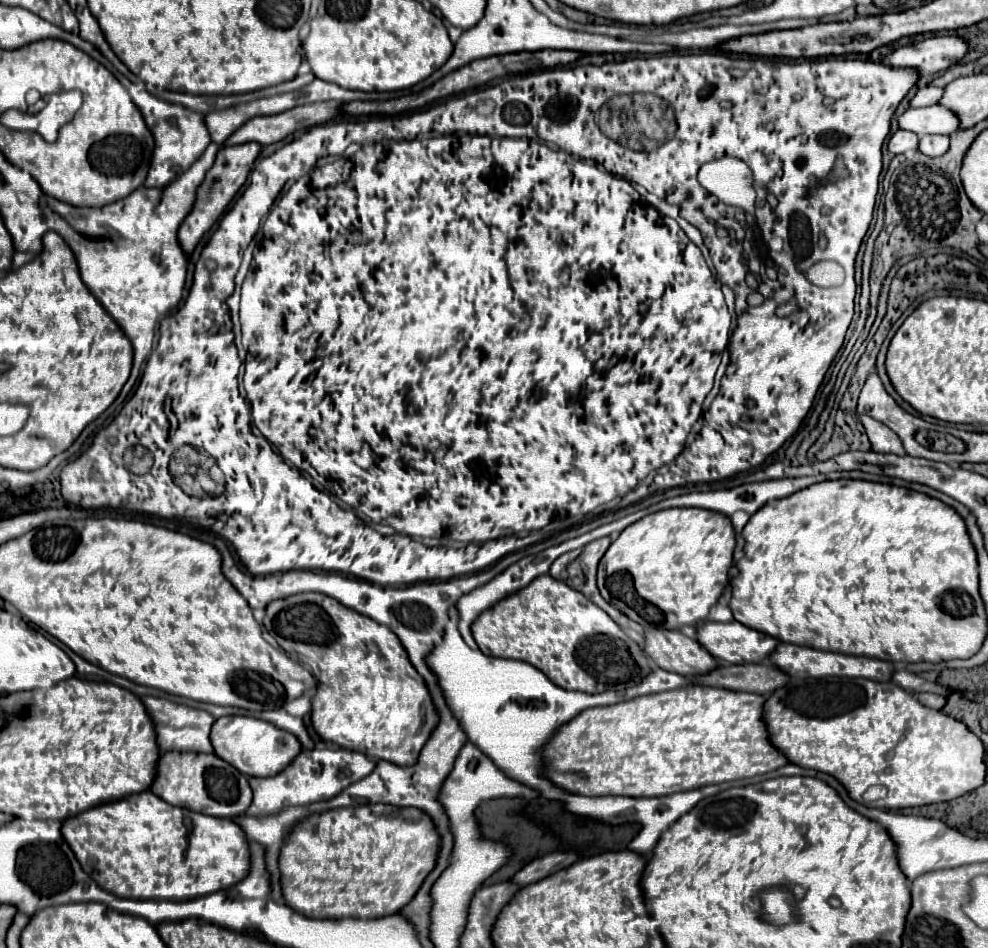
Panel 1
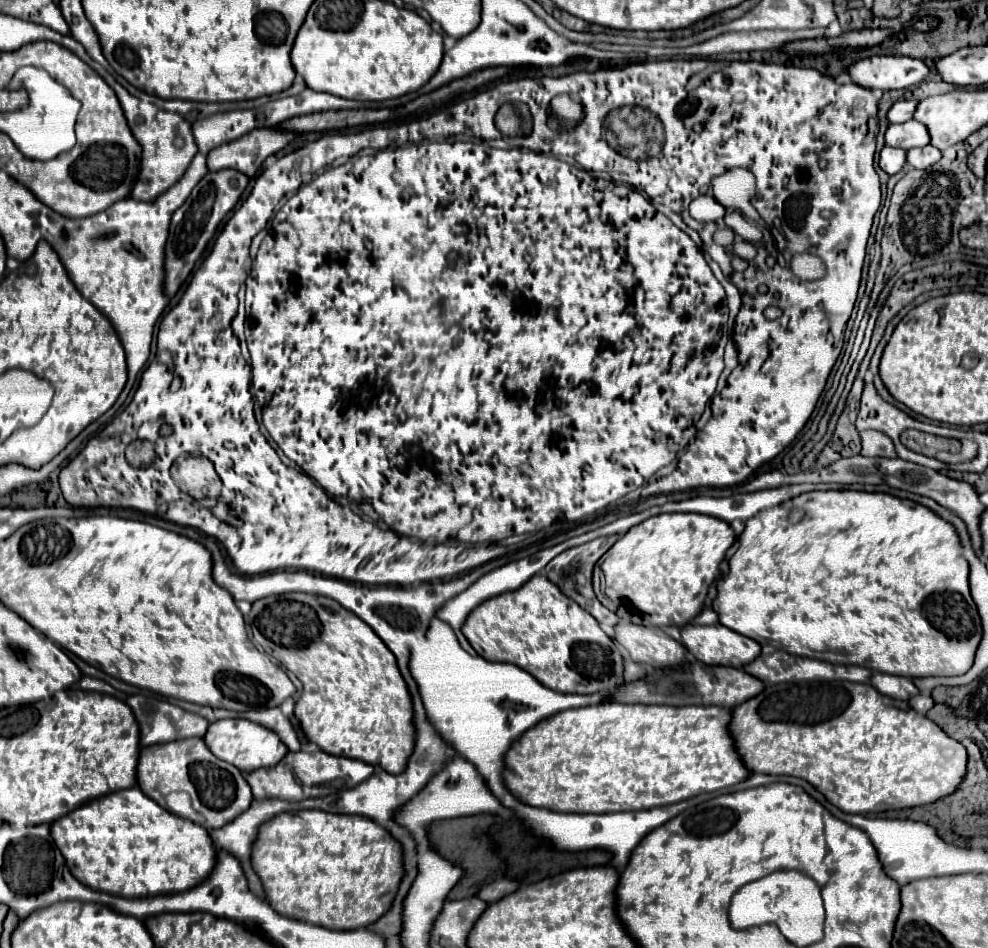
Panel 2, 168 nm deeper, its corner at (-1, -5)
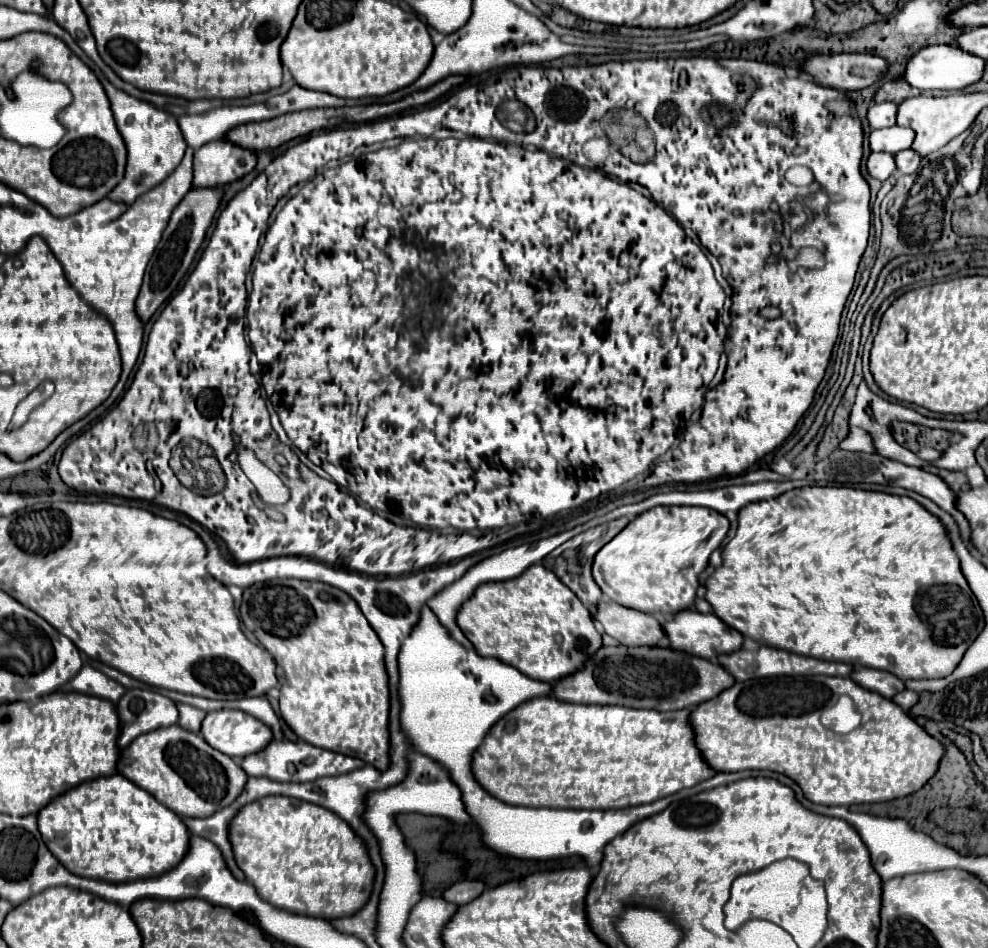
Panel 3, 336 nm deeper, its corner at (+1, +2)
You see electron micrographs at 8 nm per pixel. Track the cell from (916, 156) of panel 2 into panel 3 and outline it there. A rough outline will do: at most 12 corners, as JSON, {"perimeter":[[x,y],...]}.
{"perimeter":[[913,148],[895,156],[897,170],[911,174],[921,164]]}

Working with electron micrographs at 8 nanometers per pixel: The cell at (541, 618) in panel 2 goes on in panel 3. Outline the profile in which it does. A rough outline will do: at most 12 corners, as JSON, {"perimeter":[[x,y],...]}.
{"perimeter":[[543,564],[487,582],[457,626],[479,656],[555,684],[601,648]]}

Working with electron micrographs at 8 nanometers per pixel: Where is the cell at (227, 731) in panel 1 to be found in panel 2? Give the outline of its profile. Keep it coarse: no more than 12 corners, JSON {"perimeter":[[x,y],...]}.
{"perimeter":[[221,719],[203,741],[219,759],[253,771],[287,747],[249,719]]}

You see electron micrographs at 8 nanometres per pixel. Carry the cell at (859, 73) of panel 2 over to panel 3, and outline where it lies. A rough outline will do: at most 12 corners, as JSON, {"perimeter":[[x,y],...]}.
{"perimeter":[[875,54],[811,56],[803,70],[823,86],[861,90],[889,62]]}

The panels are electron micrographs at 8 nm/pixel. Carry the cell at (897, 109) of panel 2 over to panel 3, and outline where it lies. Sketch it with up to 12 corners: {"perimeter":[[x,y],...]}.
{"perimeter":[[881,102],[869,108],[871,128],[893,126],[897,104]]}

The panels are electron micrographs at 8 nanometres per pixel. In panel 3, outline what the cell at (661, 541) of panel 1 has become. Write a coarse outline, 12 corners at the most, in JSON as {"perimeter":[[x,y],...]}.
{"perimeter":[[655,506],[593,560],[613,602],[693,606],[729,532],[709,508]]}

